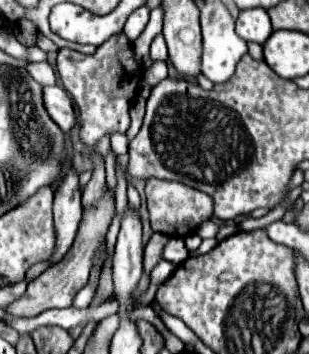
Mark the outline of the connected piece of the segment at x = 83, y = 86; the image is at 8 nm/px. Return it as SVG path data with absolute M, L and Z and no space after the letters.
M124 33L112 35L104 45L96 49L94 55L84 55L72 49L60 49L58 53L58 73L64 83L64 89L72 95L74 103L80 109L80 137L90 151L96 149L96 143L114 131L126 133L130 127L130 103L138 91L142 71L134 61L132 43Z

